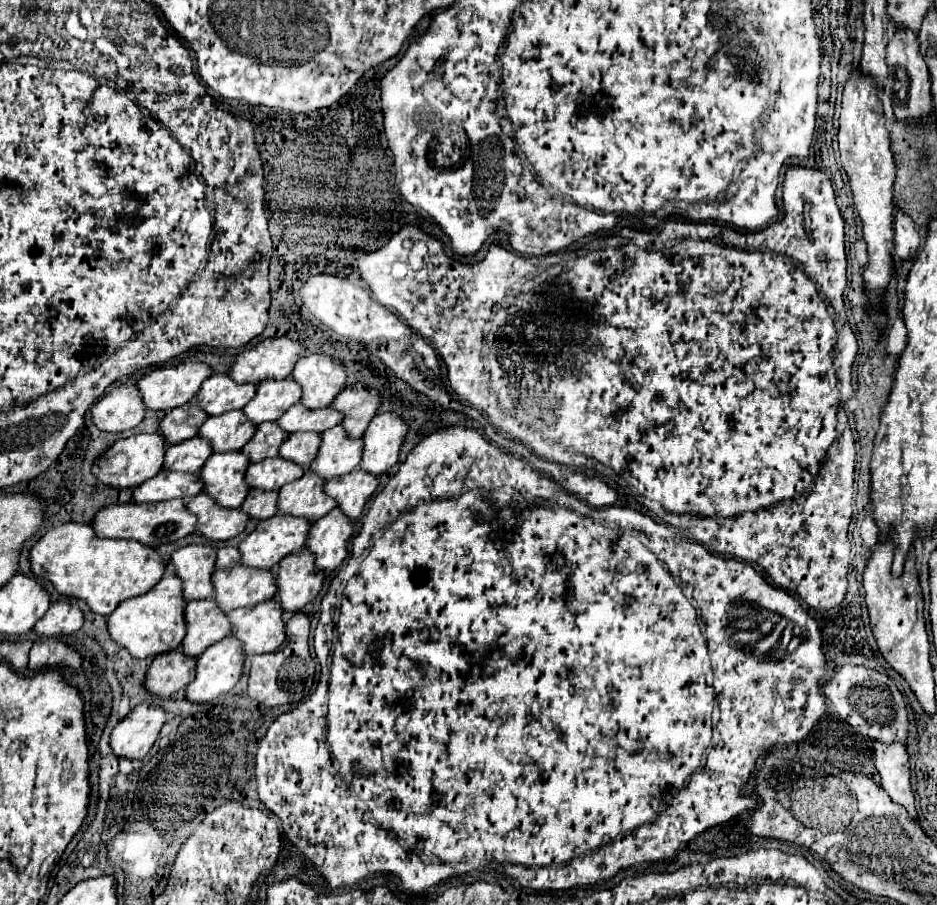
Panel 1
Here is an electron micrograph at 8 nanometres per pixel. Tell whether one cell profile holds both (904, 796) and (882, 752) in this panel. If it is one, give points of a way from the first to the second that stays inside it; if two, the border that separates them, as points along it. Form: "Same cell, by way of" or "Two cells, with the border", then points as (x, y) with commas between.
Same cell, by way of (888, 776)

